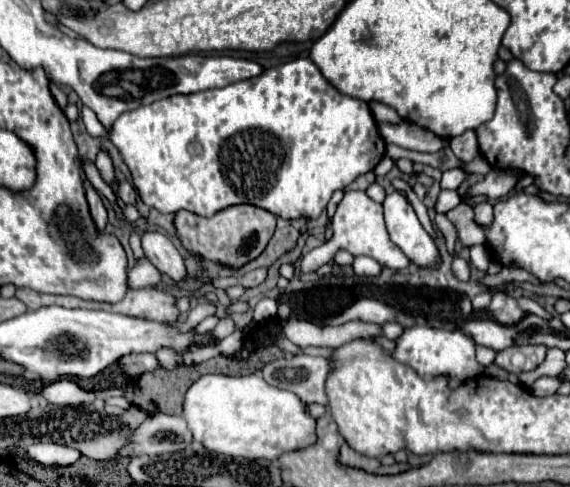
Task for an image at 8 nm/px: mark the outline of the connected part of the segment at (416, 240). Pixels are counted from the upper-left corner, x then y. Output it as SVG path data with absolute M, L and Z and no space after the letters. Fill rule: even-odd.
M391 193L383 201L385 223L389 225L391 241L419 267L439 267L441 255L433 237L419 223L411 203L401 193Z

